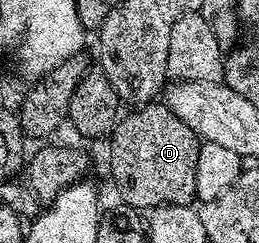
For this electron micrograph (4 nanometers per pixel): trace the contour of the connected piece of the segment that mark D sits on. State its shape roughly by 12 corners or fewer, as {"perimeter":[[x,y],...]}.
{"perimeter":[[162,101],[123,114],[110,175],[139,209],[196,199],[198,134]]}

